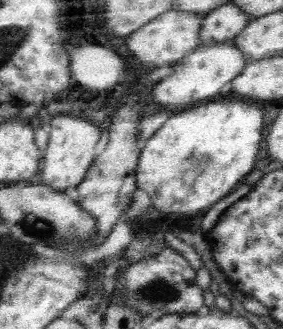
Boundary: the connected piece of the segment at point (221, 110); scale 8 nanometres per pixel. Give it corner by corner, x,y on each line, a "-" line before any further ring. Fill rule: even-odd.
211,99
177,112
144,144
138,186
162,212
209,210
229,196
253,170
265,140
265,112
247,100

